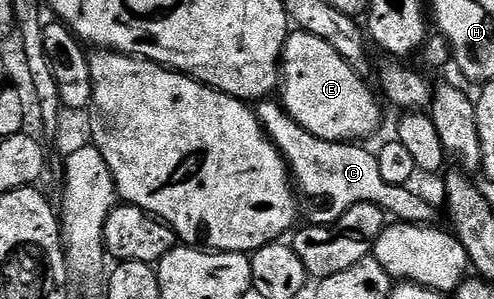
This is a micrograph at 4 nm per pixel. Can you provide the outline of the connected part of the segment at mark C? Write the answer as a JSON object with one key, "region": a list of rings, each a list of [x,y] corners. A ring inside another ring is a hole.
{"region":[[[265,98],[255,105],[254,111],[266,135],[284,155],[288,171],[301,197],[309,196],[321,204],[319,223],[333,224],[350,206],[377,204],[389,217],[406,224],[428,224],[432,208],[424,196],[411,192],[411,187],[391,185],[382,178],[378,156],[370,153],[360,142],[323,140],[310,130],[298,126],[294,118],[275,99]]]}

